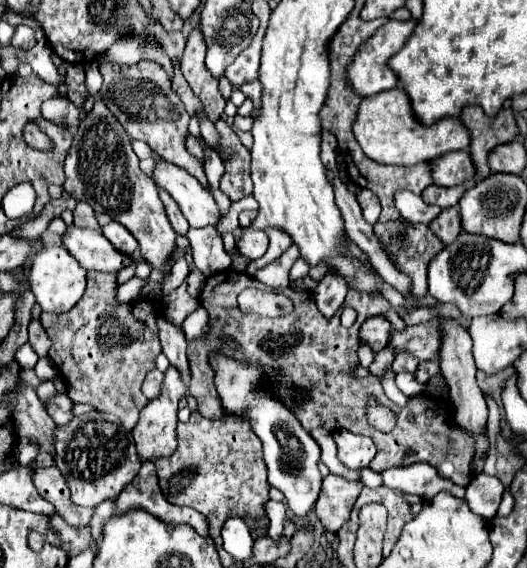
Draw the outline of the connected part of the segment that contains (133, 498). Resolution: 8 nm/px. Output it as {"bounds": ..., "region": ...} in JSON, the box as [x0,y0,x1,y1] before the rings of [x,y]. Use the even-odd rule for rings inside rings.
{"bounds":[114,461,208,535],"region":[[[144,461],[136,479],[128,487],[124,487],[124,491],[118,495],[114,515],[124,515],[132,509],[148,511],[150,515],[156,515],[156,519],[168,525],[178,525],[178,523],[190,525],[200,535],[208,535],[208,521],[204,519],[204,515],[188,507],[184,509],[176,507],[164,499],[158,487],[158,477],[152,461]]]}

